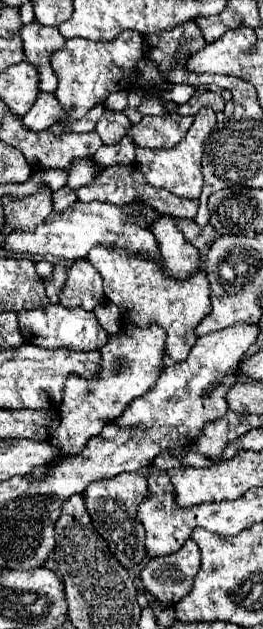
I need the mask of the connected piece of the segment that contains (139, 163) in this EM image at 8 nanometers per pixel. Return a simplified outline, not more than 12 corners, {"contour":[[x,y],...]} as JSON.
{"contour":[[206,108],[170,150],[134,146],[136,168],[180,198],[202,192],[204,142],[216,126]]}

